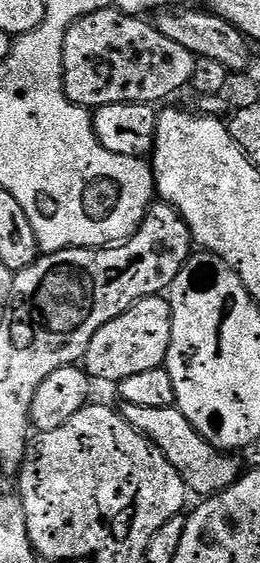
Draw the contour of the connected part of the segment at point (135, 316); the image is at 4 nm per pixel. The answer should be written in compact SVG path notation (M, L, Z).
M152 295L138 301L126 309L126 313L114 317L114 321L102 325L102 329L94 333L94 341L90 341L90 349L84 354L82 366L93 380L105 379L112 385L119 384L121 379L134 377L134 373L163 367L171 336L172 304L167 298Z

